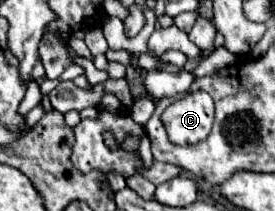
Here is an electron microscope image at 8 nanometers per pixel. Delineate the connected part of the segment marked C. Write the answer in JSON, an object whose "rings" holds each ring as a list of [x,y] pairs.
{"rings":[[[191,92],[173,102],[163,114],[161,122],[167,136],[177,146],[191,146],[203,142],[213,126],[213,100],[207,92]]]}

